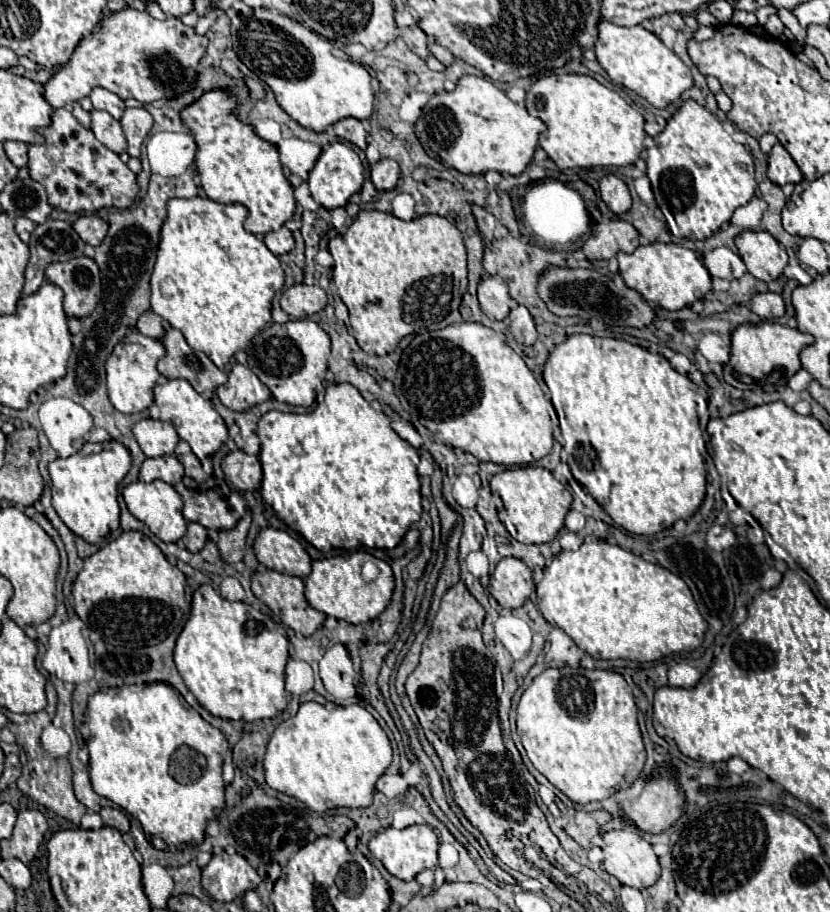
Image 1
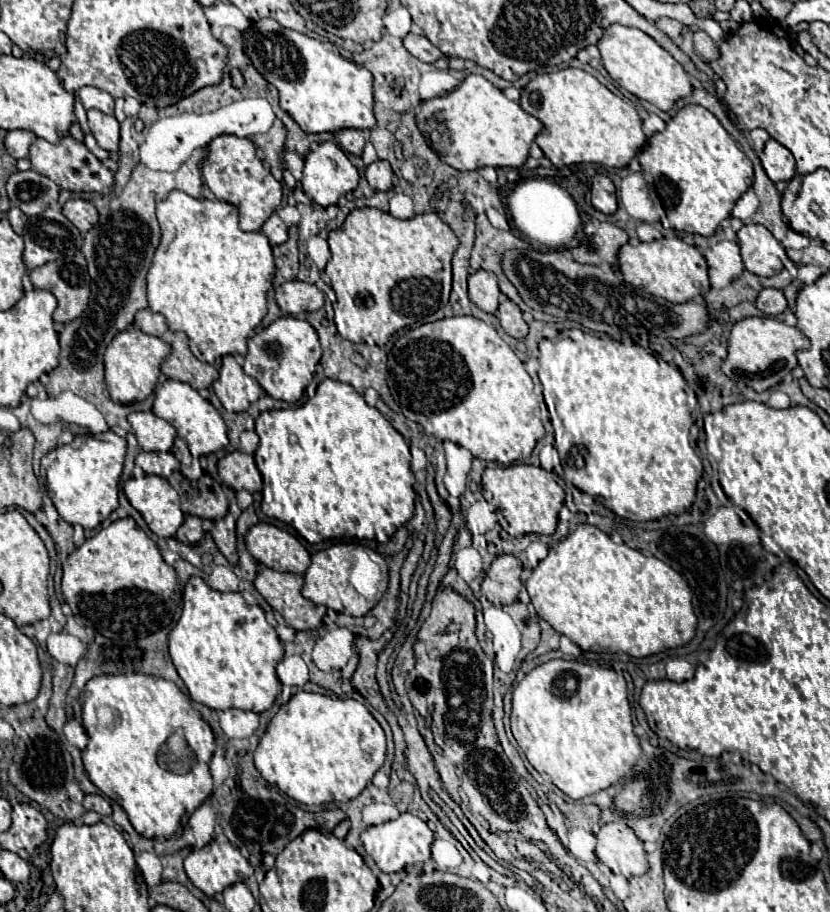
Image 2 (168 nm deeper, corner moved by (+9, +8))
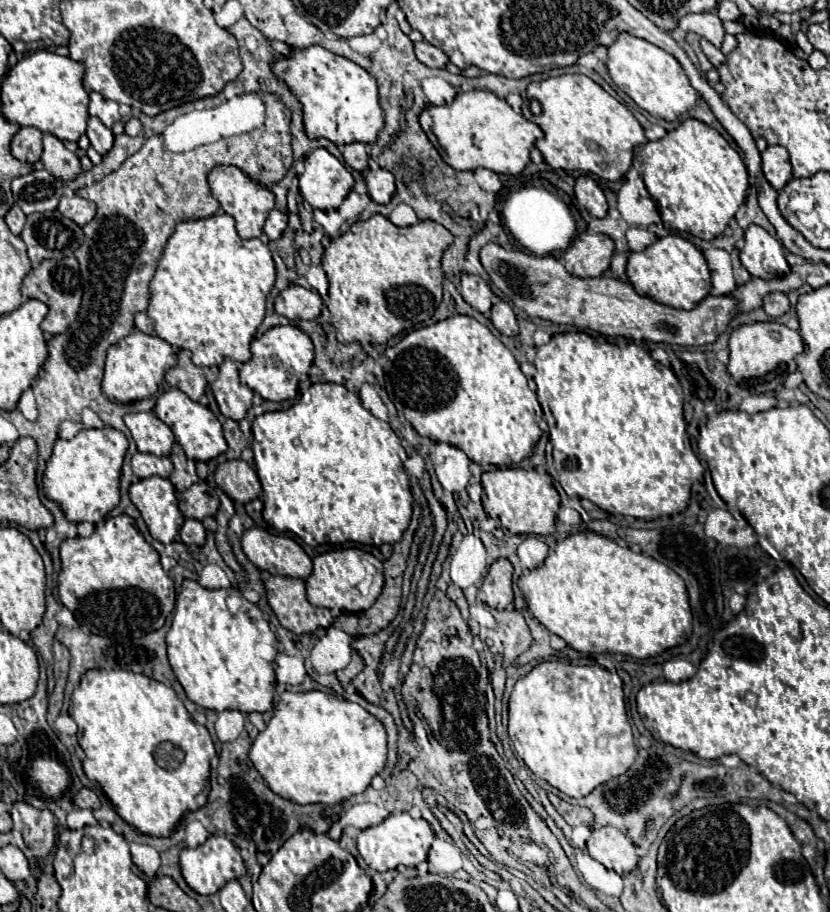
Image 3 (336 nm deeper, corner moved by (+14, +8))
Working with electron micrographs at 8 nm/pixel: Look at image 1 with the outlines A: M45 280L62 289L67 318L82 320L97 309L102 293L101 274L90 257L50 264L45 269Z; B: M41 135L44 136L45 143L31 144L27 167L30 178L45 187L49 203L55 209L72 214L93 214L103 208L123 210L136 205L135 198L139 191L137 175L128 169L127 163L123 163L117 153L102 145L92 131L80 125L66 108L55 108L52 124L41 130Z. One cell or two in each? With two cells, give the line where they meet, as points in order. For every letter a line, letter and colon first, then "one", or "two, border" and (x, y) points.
A: one
B: one

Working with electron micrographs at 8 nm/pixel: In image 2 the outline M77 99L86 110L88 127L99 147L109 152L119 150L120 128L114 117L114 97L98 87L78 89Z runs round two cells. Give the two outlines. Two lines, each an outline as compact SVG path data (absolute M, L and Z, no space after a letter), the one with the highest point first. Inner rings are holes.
M86 86L78 89L77 99L85 110L98 109L105 115L114 115L114 97L98 87Z
M98 109L86 110L88 127L99 147L109 152L119 150L120 128L114 115L105 115Z

